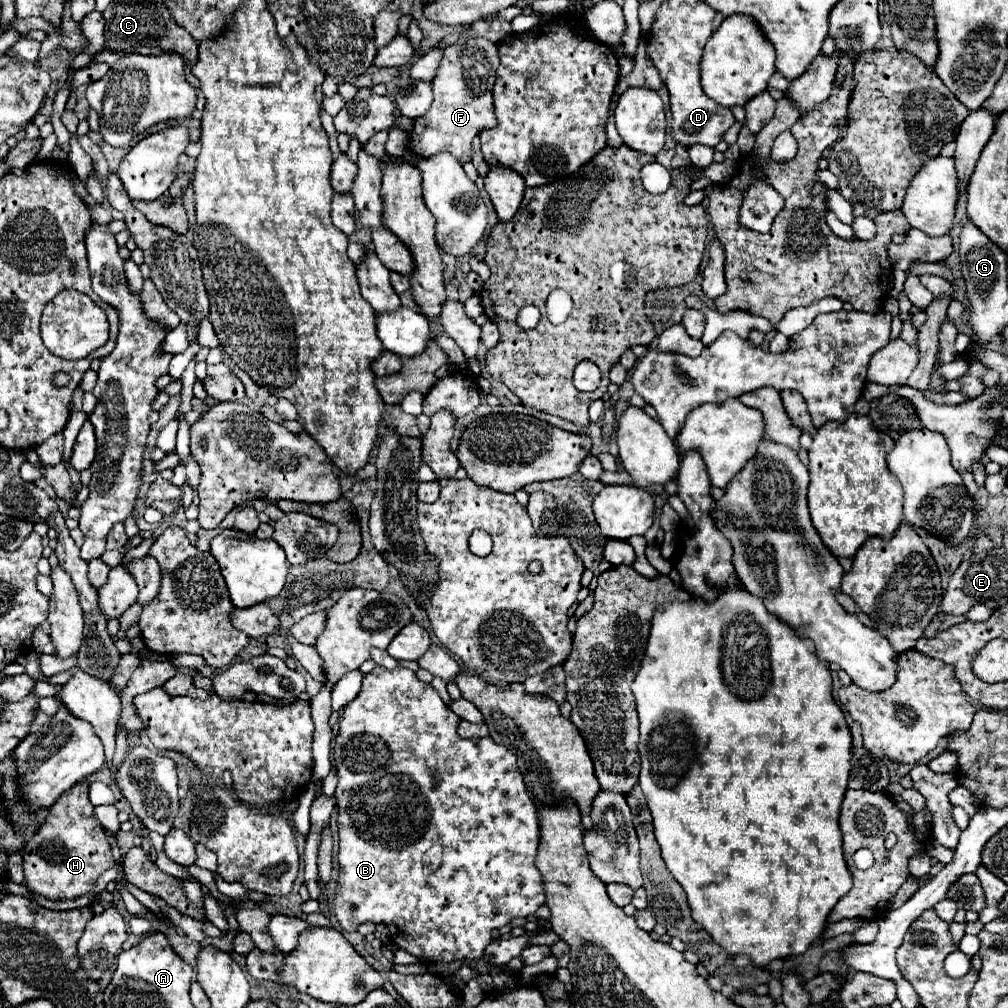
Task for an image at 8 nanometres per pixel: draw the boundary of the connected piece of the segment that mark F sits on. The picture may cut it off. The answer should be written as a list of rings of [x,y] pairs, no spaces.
[[[460,36],[458,42],[444,48],[438,74],[434,76],[434,102],[426,116],[414,122],[408,146],[424,158],[438,152],[450,152],[460,164],[472,160],[472,138],[486,128],[496,126],[492,110],[492,86],[498,68],[498,44],[486,38]]]

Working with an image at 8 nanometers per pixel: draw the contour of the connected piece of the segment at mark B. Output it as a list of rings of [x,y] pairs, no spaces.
[[[376,666],[370,674],[364,676],[360,694],[346,704],[342,718],[338,722],[338,736],[334,740],[332,760],[338,770],[338,786],[336,786],[336,802],[338,802],[338,834],[340,834],[340,848],[338,848],[338,888],[334,900],[334,914],[340,922],[342,930],[356,932],[362,922],[374,924],[388,924],[392,942],[410,952],[416,958],[428,958],[432,962],[452,962],[462,958],[480,958],[484,948],[492,942],[492,930],[508,924],[512,918],[534,914],[546,900],[544,896],[544,882],[540,870],[536,868],[536,850],[540,844],[540,818],[534,800],[530,798],[528,790],[524,788],[524,780],[520,776],[516,756],[496,744],[490,736],[486,738],[470,738],[464,740],[458,736],[456,728],[460,718],[442,702],[438,692],[416,678],[416,674],[408,668],[394,668],[386,670],[384,666]]]

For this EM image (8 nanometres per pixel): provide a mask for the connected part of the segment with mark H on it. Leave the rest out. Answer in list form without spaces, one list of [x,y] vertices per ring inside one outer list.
[[[80,782],[64,792],[50,808],[42,828],[28,840],[24,852],[26,886],[48,900],[74,900],[94,890],[100,874],[114,866],[110,844],[94,818],[94,806],[88,802],[88,784]]]

